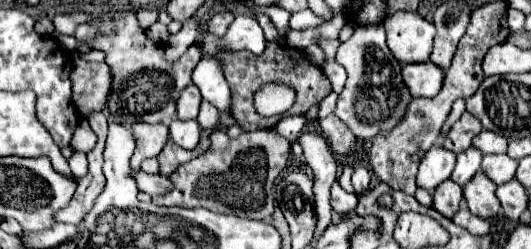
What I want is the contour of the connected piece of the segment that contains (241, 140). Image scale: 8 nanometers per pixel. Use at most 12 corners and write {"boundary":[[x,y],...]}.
{"boundary":[[274,128],[210,136],[156,206],[250,220],[274,212],[290,142]]}

